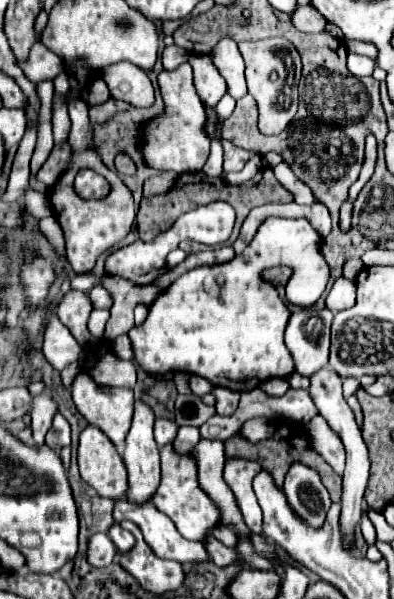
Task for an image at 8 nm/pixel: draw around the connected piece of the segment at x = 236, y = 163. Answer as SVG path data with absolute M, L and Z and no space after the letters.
M222 138L221 143L224 151L223 166L227 166L225 172L239 172L239 170L243 170L245 162L247 162L247 158L251 154L243 152L241 148Z

